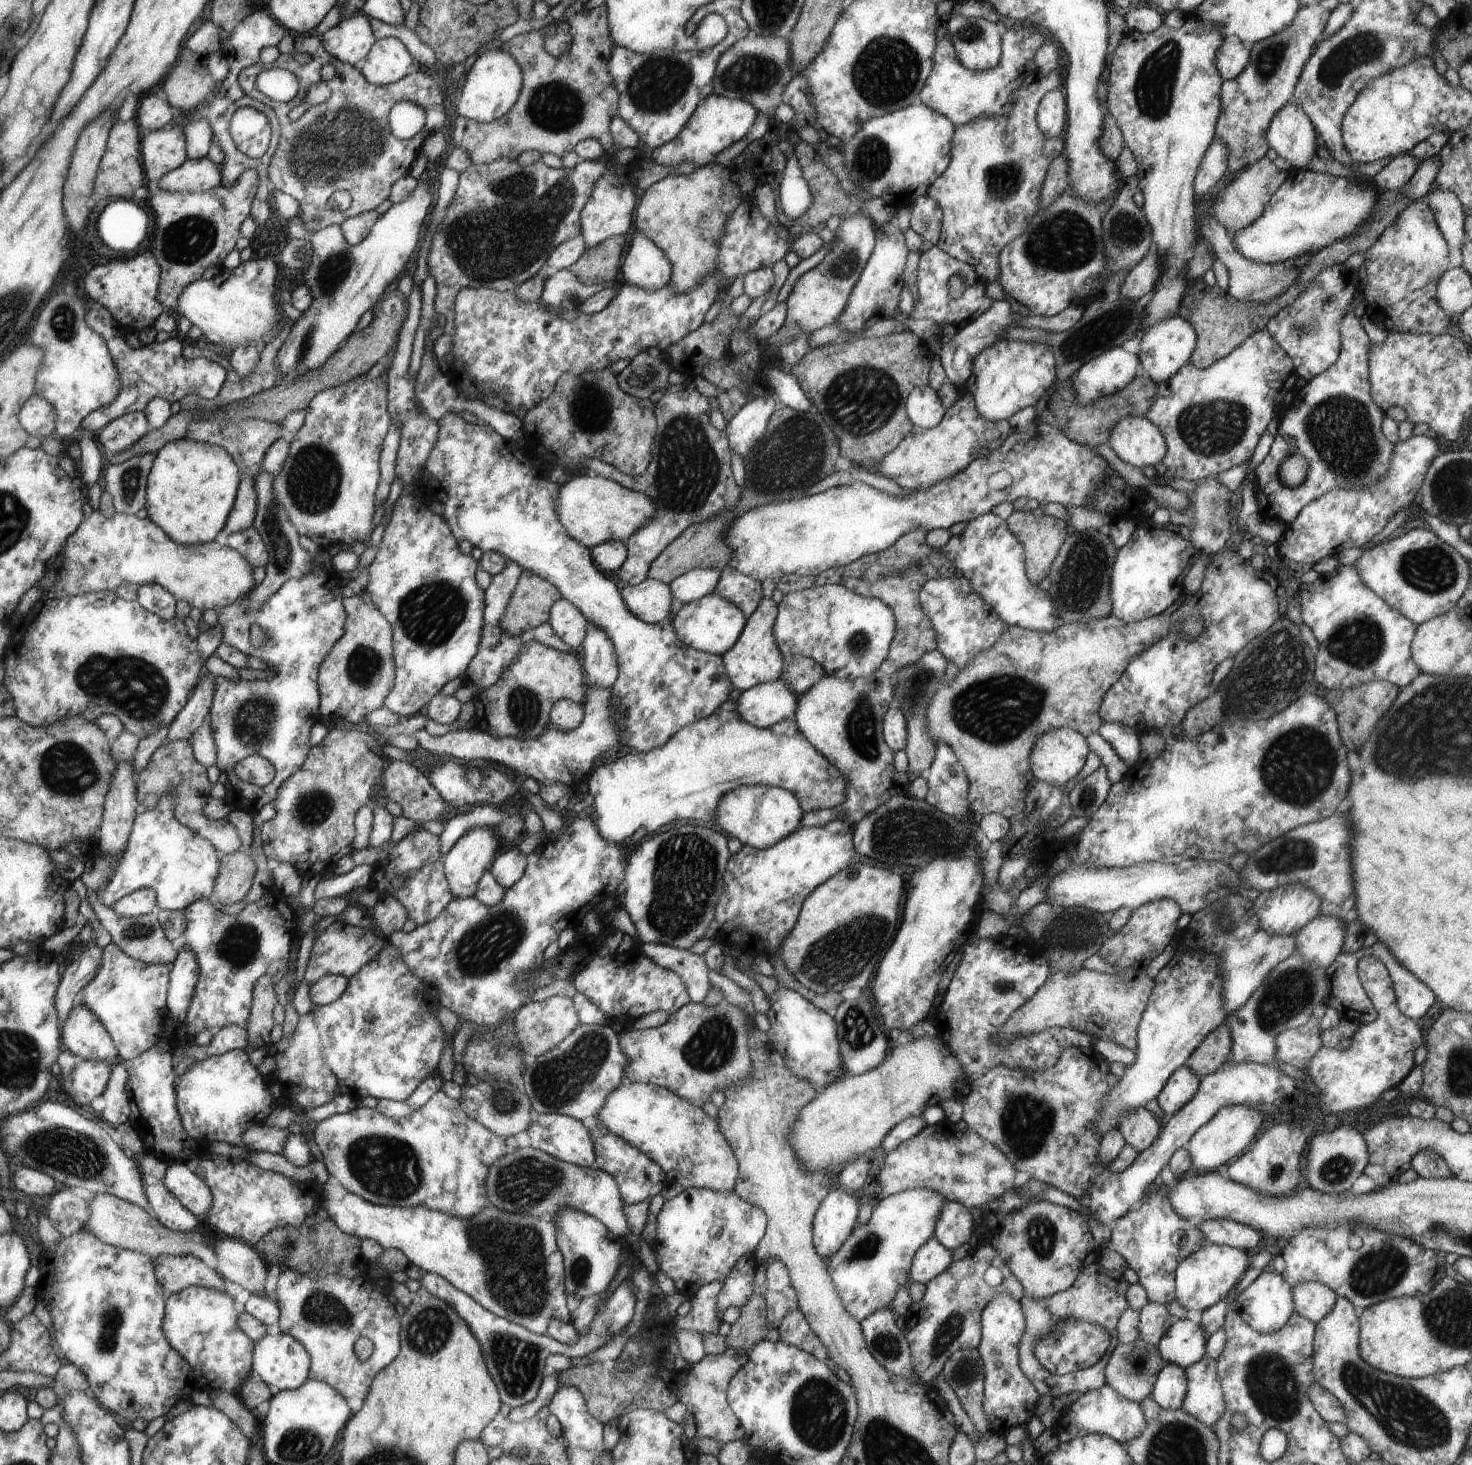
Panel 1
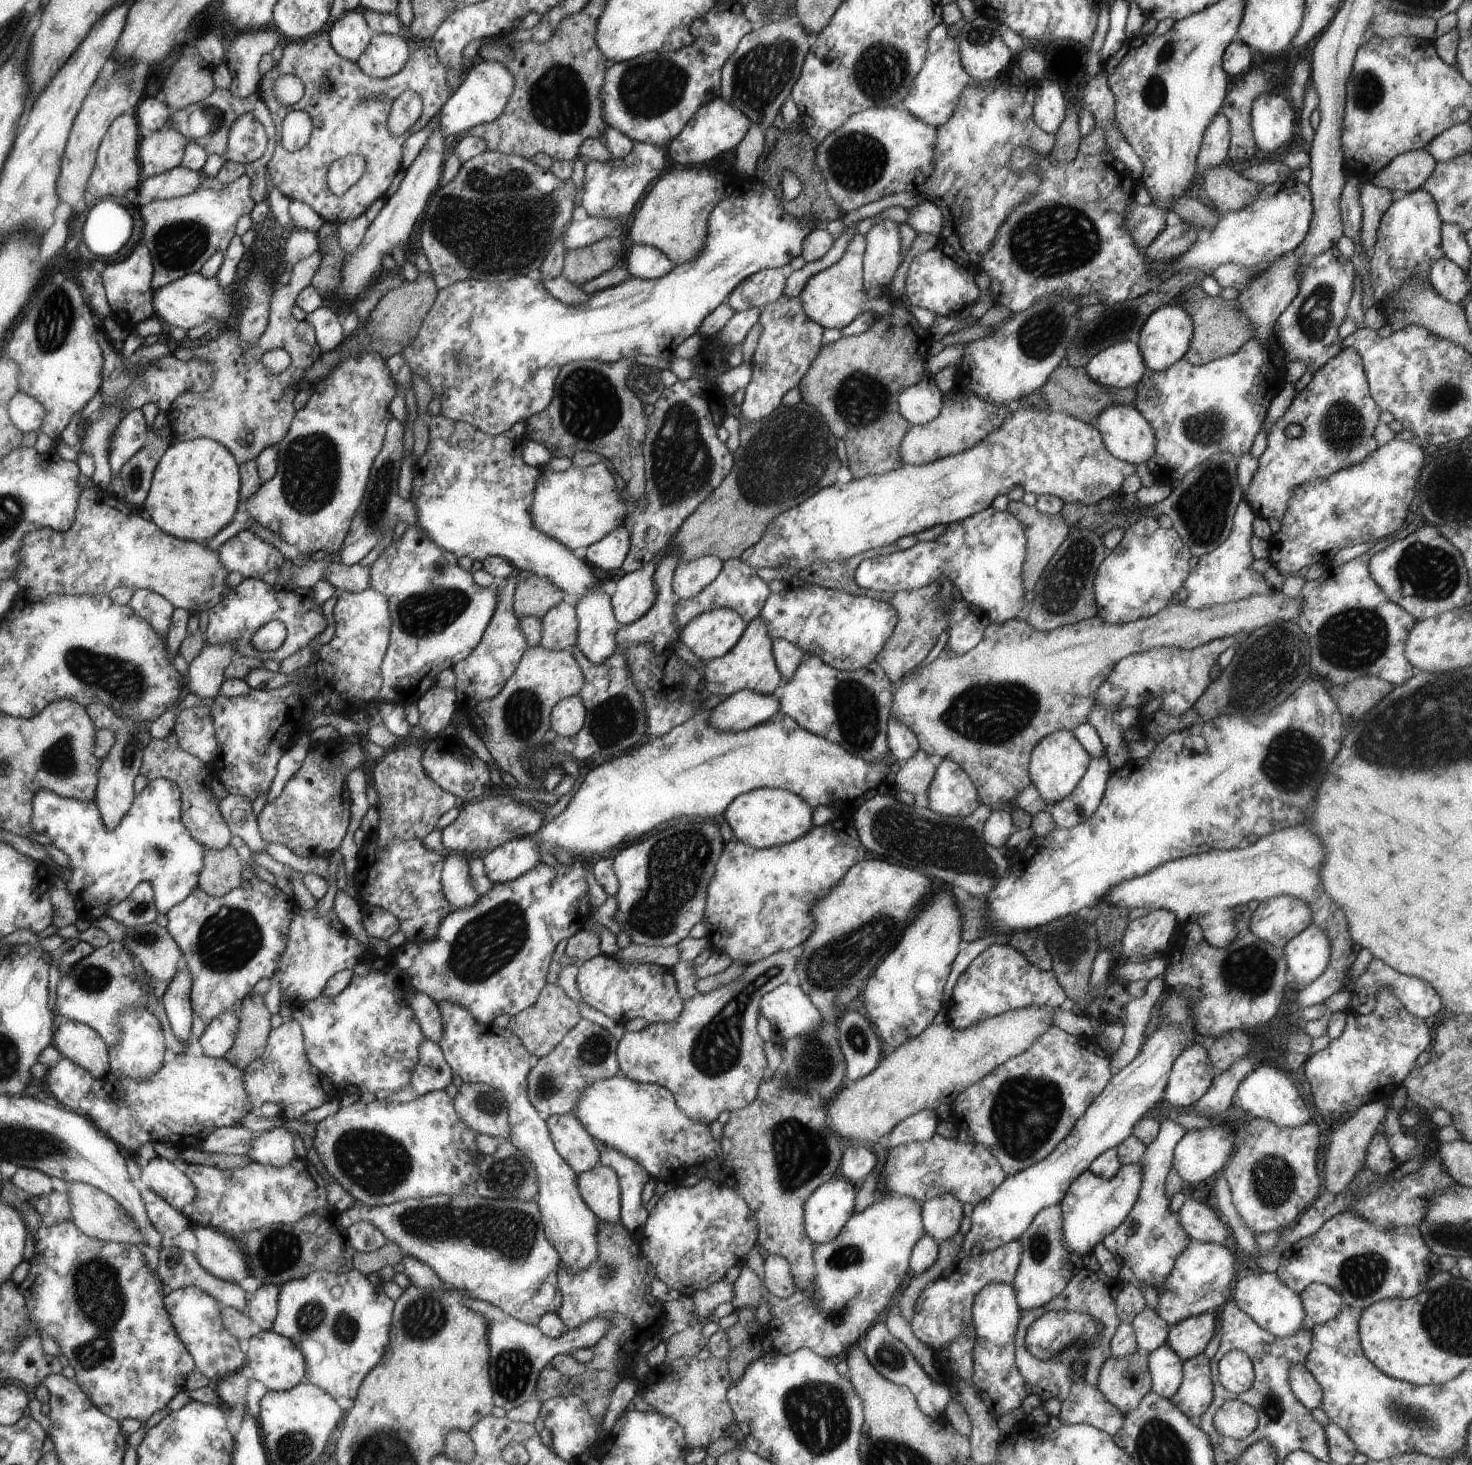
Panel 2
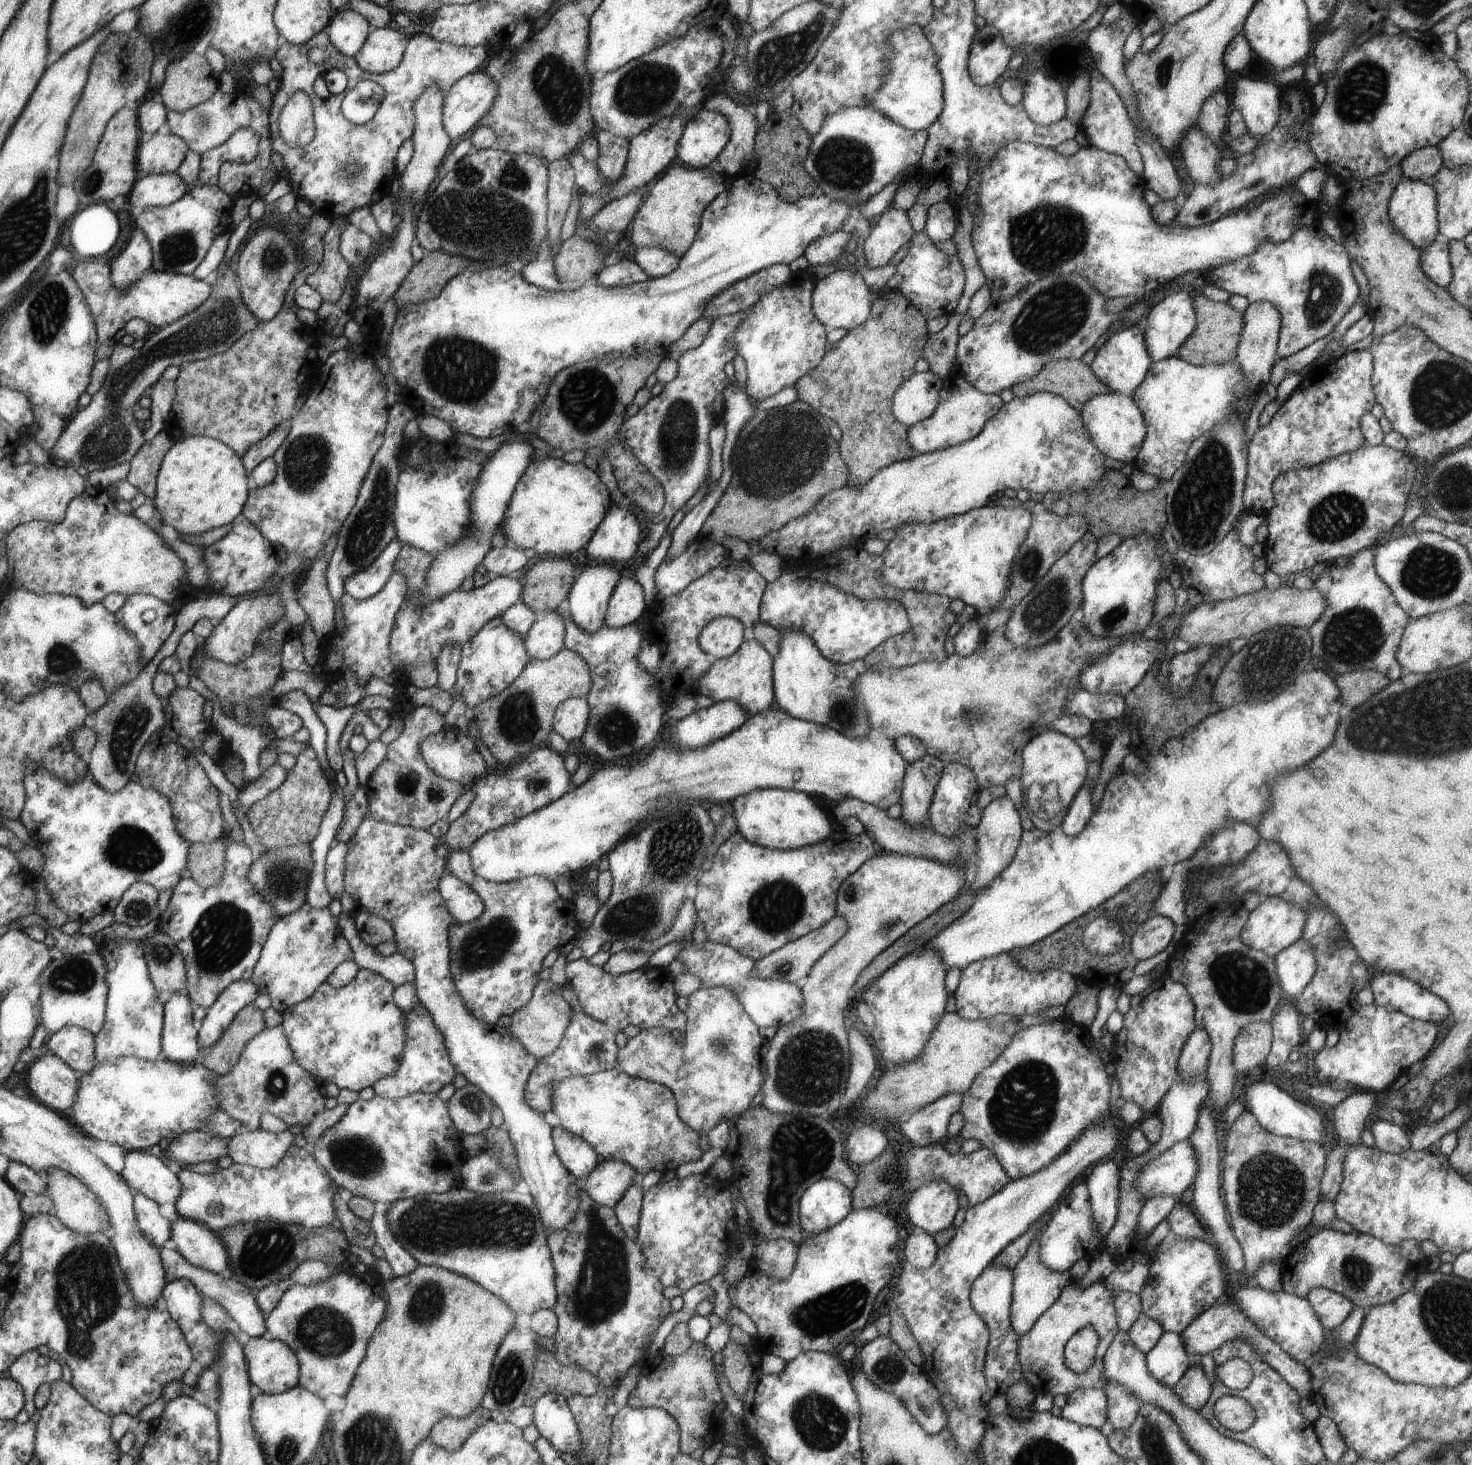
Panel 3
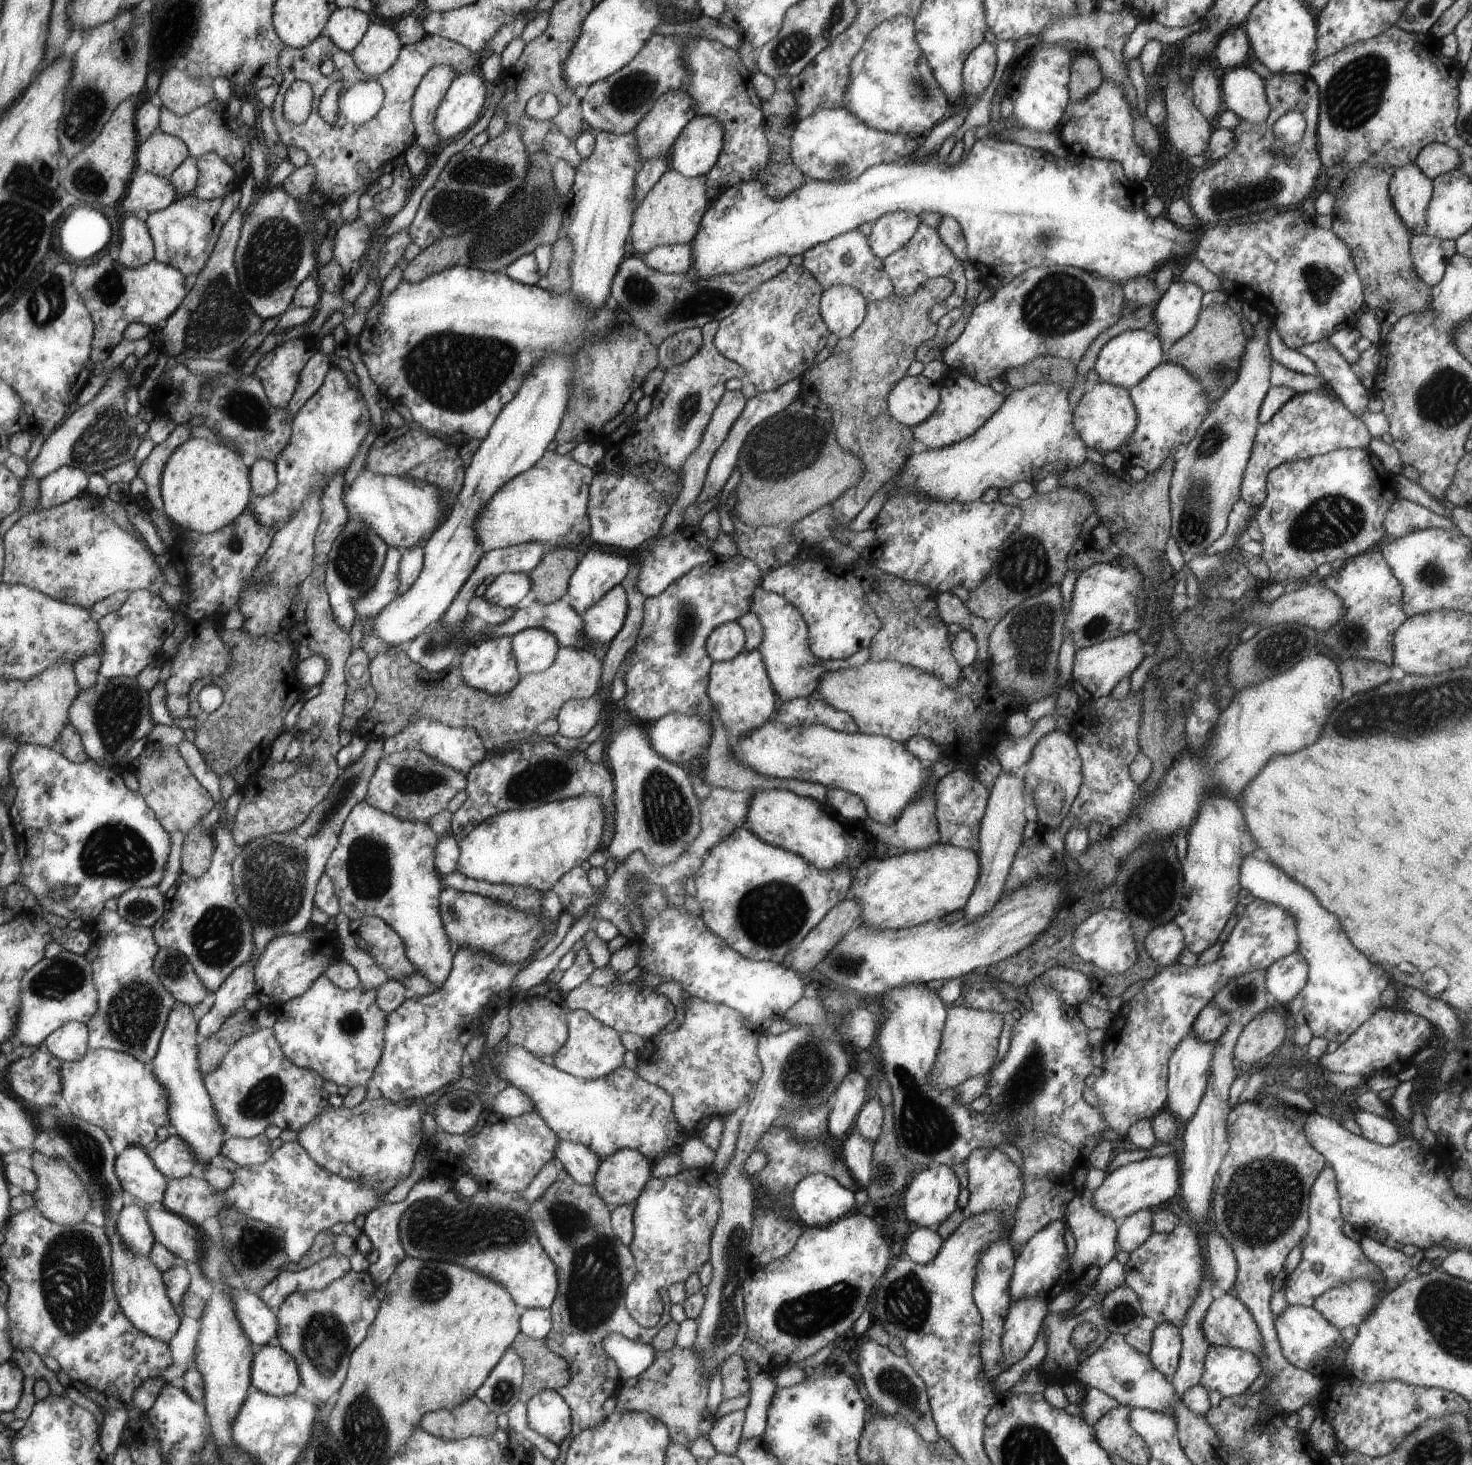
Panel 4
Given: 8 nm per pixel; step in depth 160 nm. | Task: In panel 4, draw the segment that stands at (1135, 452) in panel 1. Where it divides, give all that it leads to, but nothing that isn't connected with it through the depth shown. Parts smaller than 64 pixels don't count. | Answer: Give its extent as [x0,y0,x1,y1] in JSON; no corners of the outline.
[1073,381,1136,455]

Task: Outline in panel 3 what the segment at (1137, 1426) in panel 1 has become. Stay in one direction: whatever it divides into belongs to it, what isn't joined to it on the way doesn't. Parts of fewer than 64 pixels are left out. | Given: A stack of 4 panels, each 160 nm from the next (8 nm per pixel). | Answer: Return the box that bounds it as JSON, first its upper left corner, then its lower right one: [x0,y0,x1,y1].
[1061,1326,1109,1428]

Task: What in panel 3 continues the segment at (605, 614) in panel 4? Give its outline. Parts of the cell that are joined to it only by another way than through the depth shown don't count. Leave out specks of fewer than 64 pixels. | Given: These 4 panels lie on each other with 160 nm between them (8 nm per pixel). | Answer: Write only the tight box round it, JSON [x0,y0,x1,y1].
[605,578,647,628]

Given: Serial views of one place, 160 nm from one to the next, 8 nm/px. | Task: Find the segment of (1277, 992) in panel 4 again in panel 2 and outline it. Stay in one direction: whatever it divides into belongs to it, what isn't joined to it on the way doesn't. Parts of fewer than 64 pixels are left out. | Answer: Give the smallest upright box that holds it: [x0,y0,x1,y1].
[1283,924,1331,989]

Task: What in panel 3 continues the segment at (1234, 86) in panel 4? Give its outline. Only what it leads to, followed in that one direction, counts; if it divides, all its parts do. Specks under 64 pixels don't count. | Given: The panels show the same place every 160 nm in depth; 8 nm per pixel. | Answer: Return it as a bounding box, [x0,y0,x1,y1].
[1232,77,1283,137]

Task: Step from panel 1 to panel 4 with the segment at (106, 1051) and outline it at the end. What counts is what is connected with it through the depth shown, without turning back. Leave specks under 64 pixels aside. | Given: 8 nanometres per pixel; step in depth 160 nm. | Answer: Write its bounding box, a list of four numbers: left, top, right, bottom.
[46,1021,89,1063]

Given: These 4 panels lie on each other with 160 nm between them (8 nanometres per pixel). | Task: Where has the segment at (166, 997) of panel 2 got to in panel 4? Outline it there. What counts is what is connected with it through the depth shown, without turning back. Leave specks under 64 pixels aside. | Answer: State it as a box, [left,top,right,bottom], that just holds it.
[151,1003,225,1168]

